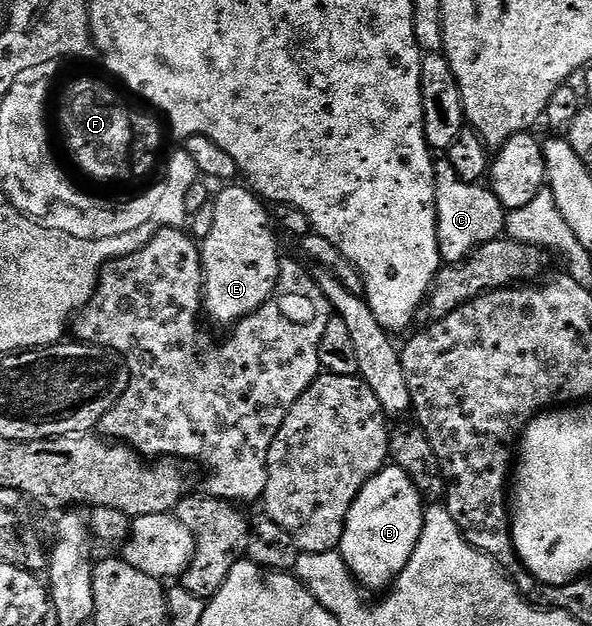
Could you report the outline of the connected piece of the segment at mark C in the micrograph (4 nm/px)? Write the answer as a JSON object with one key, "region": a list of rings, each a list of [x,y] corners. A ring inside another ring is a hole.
{"region":[[[448,160],[438,161],[435,166],[435,208],[437,209],[437,231],[442,263],[461,262],[471,251],[478,250],[483,244],[505,234],[507,211],[499,199],[493,195],[492,189],[485,184],[459,180],[459,176],[455,176],[455,168],[451,168]]]}

